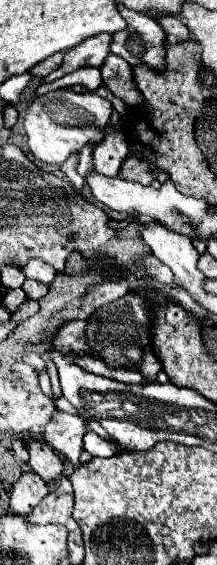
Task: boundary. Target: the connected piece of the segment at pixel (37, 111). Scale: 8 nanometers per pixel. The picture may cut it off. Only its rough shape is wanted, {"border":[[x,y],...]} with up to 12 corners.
{"border":[[47,92],[27,104],[33,156],[63,164],[99,146],[111,102],[93,92]]}

